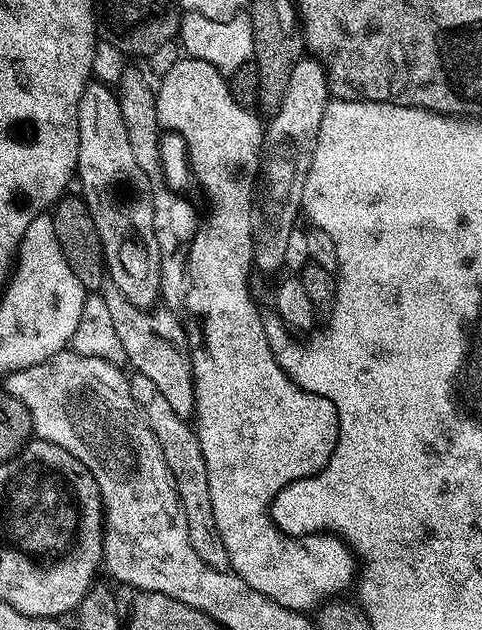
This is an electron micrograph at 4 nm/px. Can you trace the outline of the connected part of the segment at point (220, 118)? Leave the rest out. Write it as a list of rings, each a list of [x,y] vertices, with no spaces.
[[[182,57],[178,63],[173,65],[172,69],[168,70],[166,75],[161,76],[160,82],[156,87],[156,117],[158,118],[158,124],[167,132],[175,131],[176,134],[182,135],[183,141],[186,142],[186,151],[190,154],[191,161],[194,162],[194,175],[198,178],[198,183],[202,186],[202,191],[206,194],[207,201],[210,202],[210,212],[204,215],[197,233],[194,234],[194,241],[190,244],[188,286],[186,289],[186,302],[184,304],[184,311],[190,314],[190,320],[187,318],[184,326],[186,328],[186,338],[190,340],[190,364],[194,374],[194,413],[192,423],[198,433],[200,449],[204,453],[204,465],[208,469],[208,489],[212,497],[212,513],[214,514],[213,528],[217,531],[224,549],[228,549],[230,570],[235,575],[239,575],[248,585],[252,585],[252,589],[256,589],[256,593],[264,593],[264,597],[284,605],[288,609],[306,613],[311,609],[317,608],[323,601],[345,592],[342,590],[349,583],[351,586],[355,582],[356,561],[353,557],[353,552],[341,539],[325,533],[317,535],[286,535],[274,523],[274,519],[270,515],[270,507],[274,503],[275,497],[285,487],[289,487],[292,481],[300,481],[301,479],[307,479],[310,475],[320,473],[328,465],[338,440],[338,414],[336,413],[336,405],[332,405],[332,401],[328,401],[328,397],[320,397],[316,393],[301,391],[286,376],[284,369],[280,369],[280,365],[268,345],[268,337],[266,336],[267,324],[265,322],[262,323],[262,315],[258,312],[258,307],[254,304],[253,297],[250,296],[250,271],[252,272],[254,267],[254,200],[256,198],[256,180],[260,175],[259,168],[258,171],[254,168],[254,159],[250,155],[255,154],[257,156],[259,154],[264,134],[263,120],[258,120],[253,115],[254,113],[249,107],[236,105],[236,101],[230,92],[227,76],[223,75],[222,72],[215,69],[212,65],[208,65],[208,61]]]

